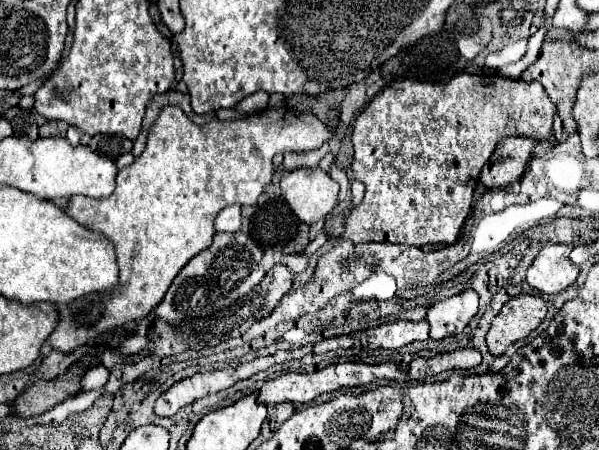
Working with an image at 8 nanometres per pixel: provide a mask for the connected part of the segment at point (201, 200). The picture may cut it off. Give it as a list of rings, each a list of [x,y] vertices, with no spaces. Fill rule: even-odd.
[[[164,107],[164,109],[160,111],[158,119],[154,121],[154,125],[150,127],[150,135],[148,135],[148,143],[146,143],[144,153],[142,153],[140,157],[136,157],[132,165],[128,165],[128,167],[124,167],[122,171],[118,171],[114,193],[112,193],[110,197],[106,197],[106,199],[72,197],[72,199],[68,201],[68,207],[64,209],[64,211],[66,211],[72,219],[76,219],[80,225],[84,225],[84,227],[88,227],[90,231],[100,233],[100,235],[104,235],[108,241],[112,241],[112,245],[114,245],[114,249],[116,249],[118,267],[120,267],[120,281],[116,283],[116,287],[112,287],[110,291],[106,291],[102,297],[100,297],[100,293],[98,293],[98,295],[96,295],[96,293],[90,293],[88,297],[84,297],[84,301],[78,301],[78,305],[74,305],[74,307],[72,307],[72,305],[60,305],[60,307],[58,307],[58,315],[60,315],[58,327],[52,331],[52,335],[46,339],[46,343],[48,343],[52,349],[56,349],[56,351],[70,353],[70,351],[74,351],[76,347],[88,345],[90,341],[98,339],[98,337],[100,337],[102,333],[106,333],[106,331],[124,327],[124,325],[128,325],[128,323],[132,323],[132,321],[138,321],[138,319],[144,319],[146,315],[150,315],[150,313],[154,311],[154,307],[164,299],[164,295],[166,295],[170,283],[174,281],[174,277],[178,275],[178,271],[180,271],[194,255],[198,255],[200,251],[204,251],[204,249],[210,247],[212,237],[214,237],[212,219],[218,215],[218,211],[221,211],[224,207],[228,207],[228,205],[234,205],[234,203],[238,203],[238,201],[250,201],[250,205],[254,205],[254,203],[258,201],[258,197],[260,197],[262,191],[264,191],[264,185],[270,183],[270,179],[272,179],[272,167],[274,167],[274,165],[272,165],[272,157],[274,157],[276,153],[280,153],[280,151],[318,149],[318,147],[322,147],[328,139],[332,139],[332,131],[330,131],[320,119],[316,119],[314,115],[296,115],[296,113],[292,113],[292,111],[286,111],[286,107],[266,109],[266,111],[258,113],[258,115],[248,117],[248,119],[234,119],[234,121],[212,119],[212,121],[208,121],[208,123],[204,123],[204,125],[192,123],[192,121],[184,115],[184,111],[178,109],[178,107]]]

